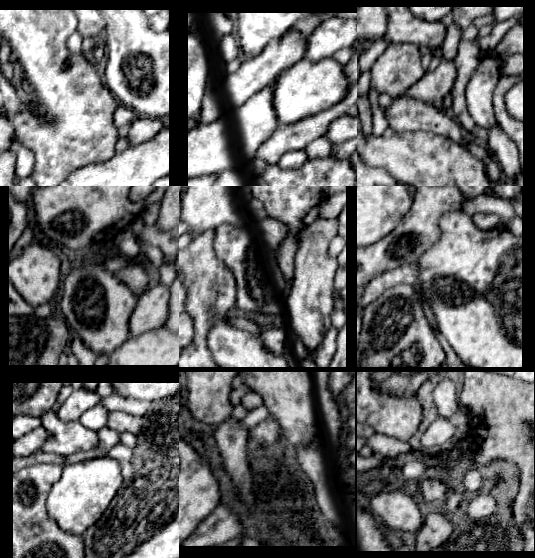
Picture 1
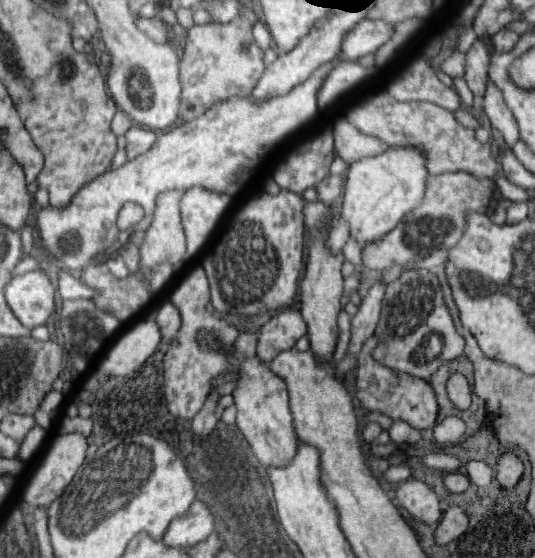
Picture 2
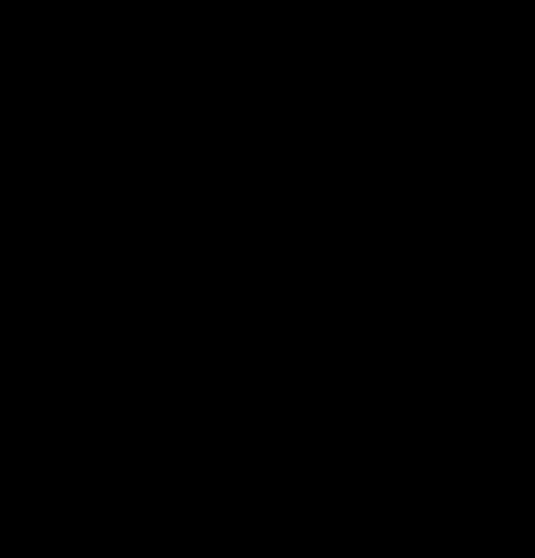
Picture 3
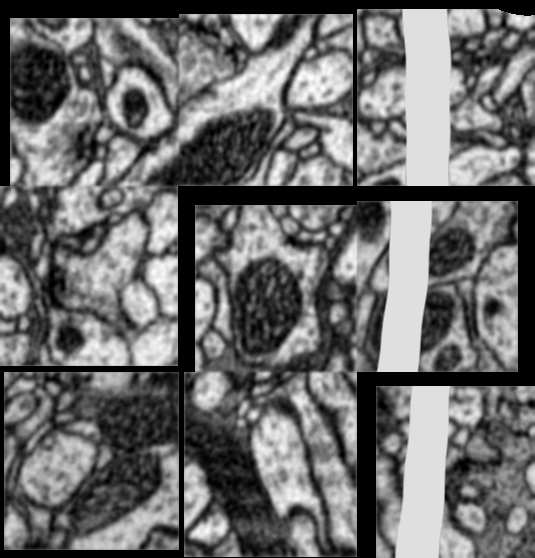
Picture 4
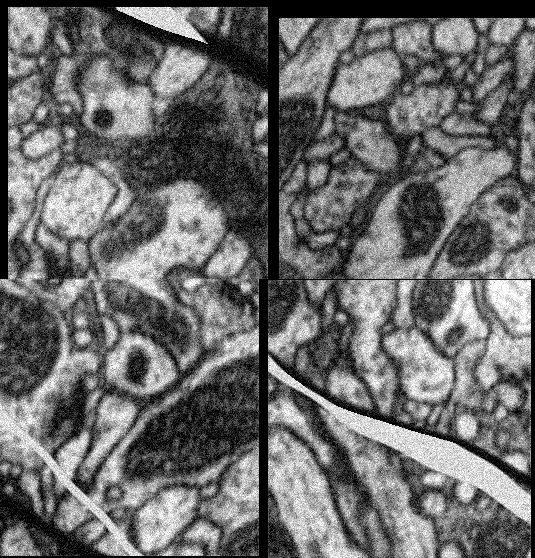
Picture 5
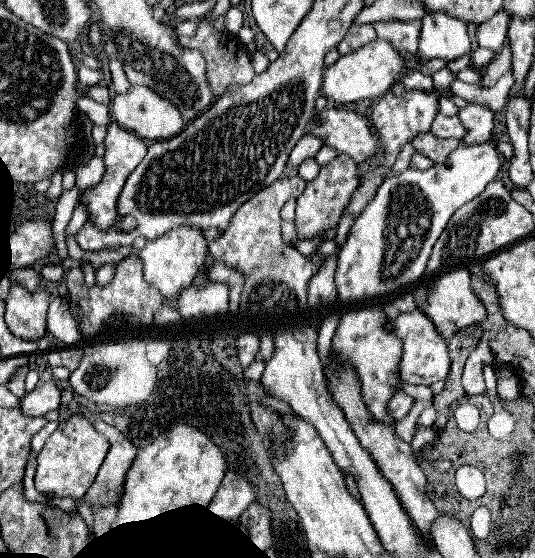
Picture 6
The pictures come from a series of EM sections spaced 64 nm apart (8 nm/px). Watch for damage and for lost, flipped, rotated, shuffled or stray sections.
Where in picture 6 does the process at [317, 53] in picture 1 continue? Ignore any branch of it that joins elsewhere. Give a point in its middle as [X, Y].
[393, 7]

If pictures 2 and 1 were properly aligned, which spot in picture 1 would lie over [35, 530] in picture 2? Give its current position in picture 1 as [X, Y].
[72, 556]

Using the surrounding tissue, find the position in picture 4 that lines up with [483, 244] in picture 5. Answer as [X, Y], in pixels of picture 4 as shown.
[465, 248]

